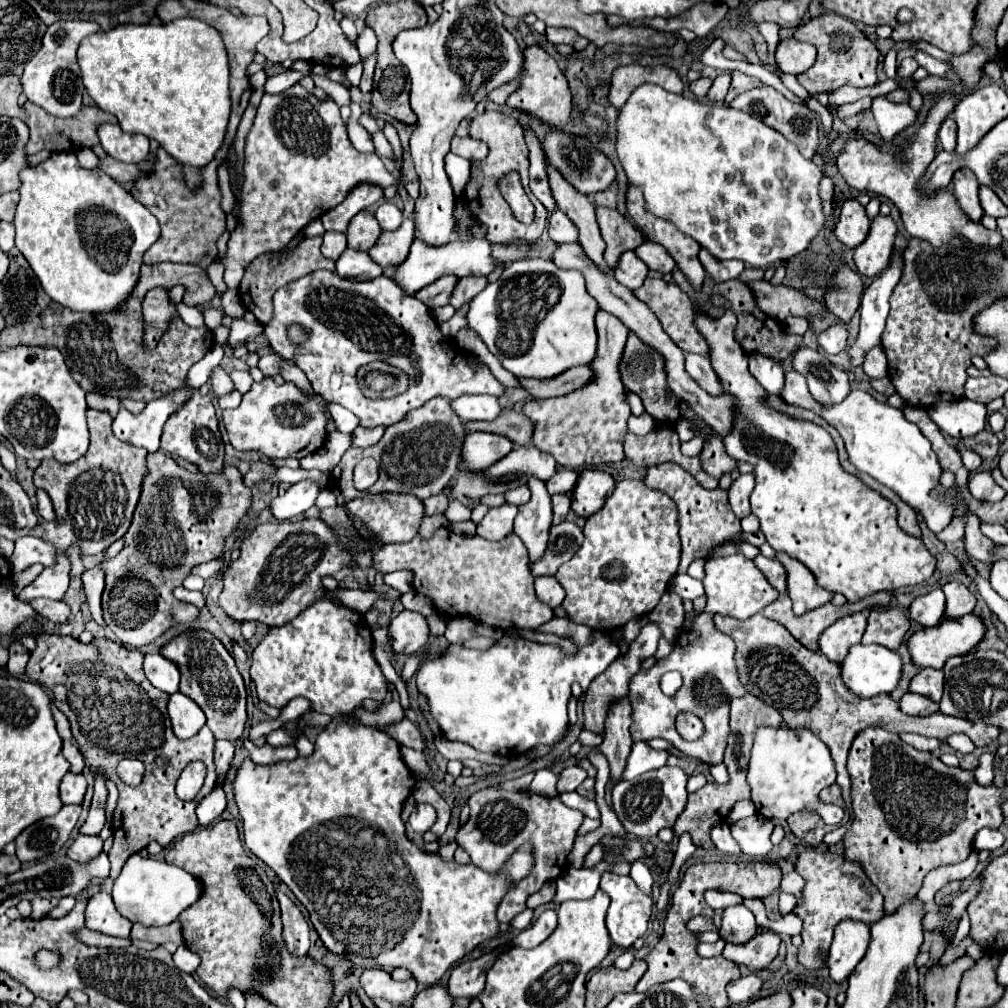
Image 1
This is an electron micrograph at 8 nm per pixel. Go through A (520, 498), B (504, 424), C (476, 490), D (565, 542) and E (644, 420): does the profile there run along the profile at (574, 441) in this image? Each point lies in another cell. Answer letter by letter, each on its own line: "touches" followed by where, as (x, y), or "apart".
A: apart
B: touches (532, 425)
C: touches (544, 451)
D: apart
E: touches (627, 422)

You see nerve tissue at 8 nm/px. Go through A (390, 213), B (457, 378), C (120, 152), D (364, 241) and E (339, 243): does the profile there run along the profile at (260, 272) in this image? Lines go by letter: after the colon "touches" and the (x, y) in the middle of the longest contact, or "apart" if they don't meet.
A: apart
B: touches (290, 282)
C: apart
D: apart
E: touches (323, 254)

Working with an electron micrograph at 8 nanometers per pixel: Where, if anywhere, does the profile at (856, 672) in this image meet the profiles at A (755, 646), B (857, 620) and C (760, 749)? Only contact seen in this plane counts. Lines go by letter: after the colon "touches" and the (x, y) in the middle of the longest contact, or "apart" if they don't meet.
A: touches (854, 692)
B: touches (848, 650)
C: apart

